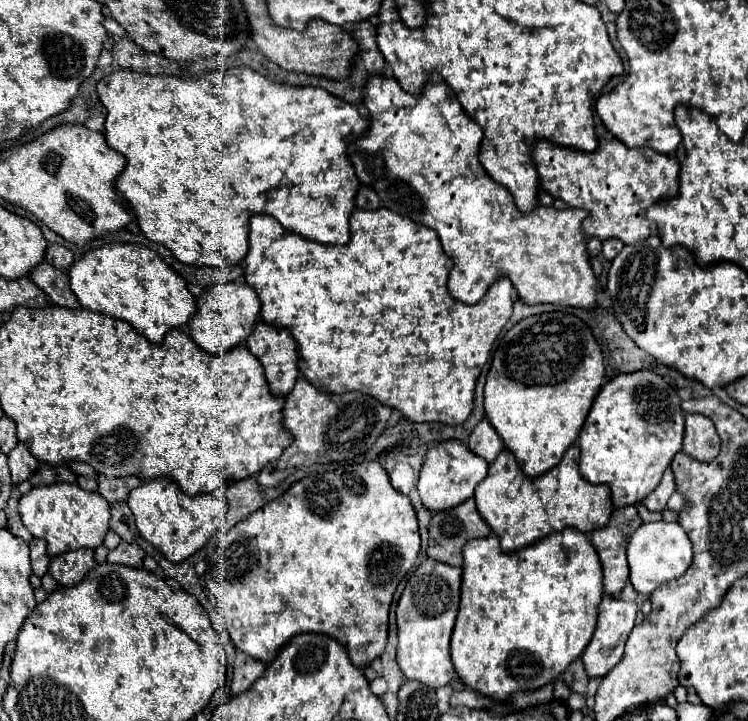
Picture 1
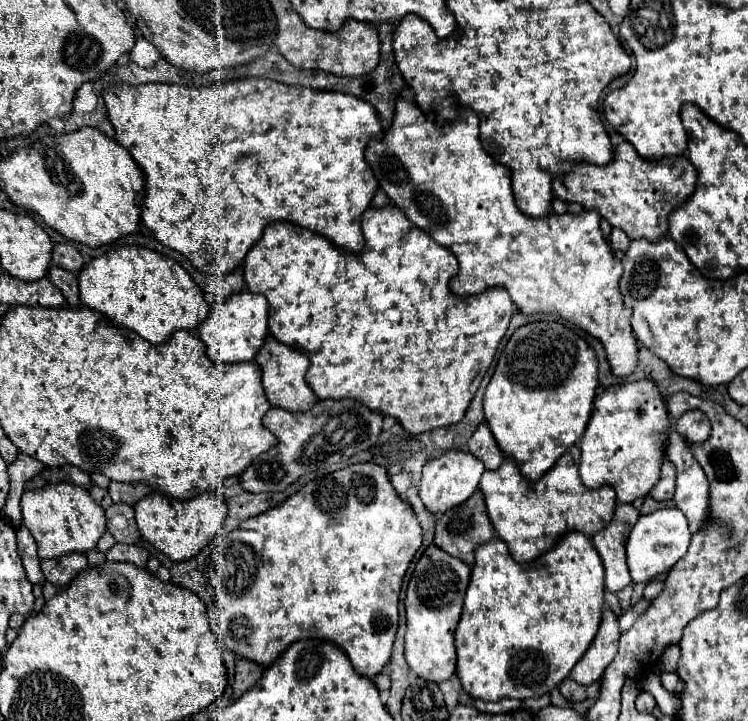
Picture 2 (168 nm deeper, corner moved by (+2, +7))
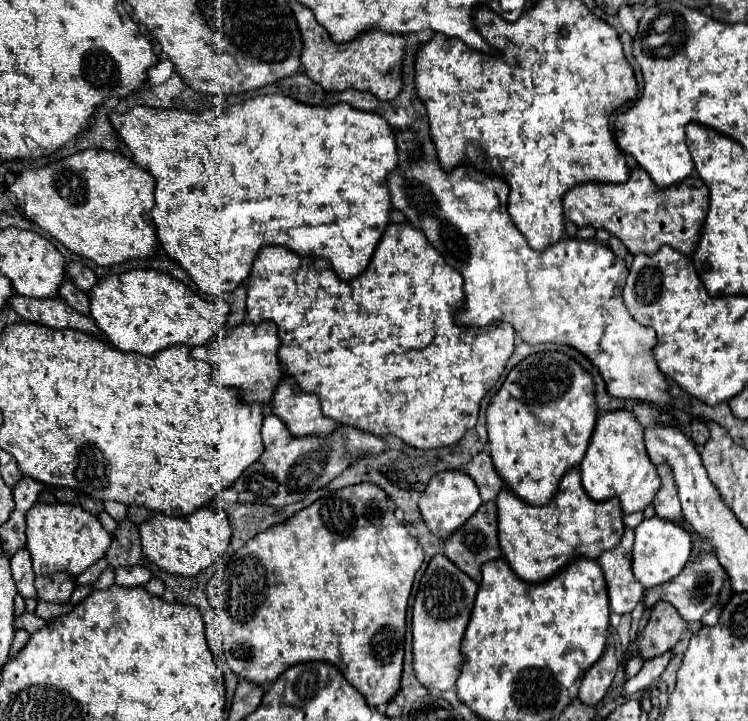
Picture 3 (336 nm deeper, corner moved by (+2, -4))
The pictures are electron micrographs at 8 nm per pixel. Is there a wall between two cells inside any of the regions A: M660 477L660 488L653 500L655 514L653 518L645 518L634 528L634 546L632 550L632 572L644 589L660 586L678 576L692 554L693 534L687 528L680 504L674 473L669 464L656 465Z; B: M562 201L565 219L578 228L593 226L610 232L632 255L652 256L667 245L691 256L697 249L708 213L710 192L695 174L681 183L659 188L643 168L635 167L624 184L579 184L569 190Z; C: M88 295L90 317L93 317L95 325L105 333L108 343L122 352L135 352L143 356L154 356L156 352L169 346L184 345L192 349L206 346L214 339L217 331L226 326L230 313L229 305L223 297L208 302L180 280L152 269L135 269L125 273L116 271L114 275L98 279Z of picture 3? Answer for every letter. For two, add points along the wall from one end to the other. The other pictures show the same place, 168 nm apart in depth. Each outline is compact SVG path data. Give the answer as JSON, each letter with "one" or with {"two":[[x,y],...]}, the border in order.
{"A":{"two":[[656,515],[670,520],[684,527]]},"B":"one","C":"one"}

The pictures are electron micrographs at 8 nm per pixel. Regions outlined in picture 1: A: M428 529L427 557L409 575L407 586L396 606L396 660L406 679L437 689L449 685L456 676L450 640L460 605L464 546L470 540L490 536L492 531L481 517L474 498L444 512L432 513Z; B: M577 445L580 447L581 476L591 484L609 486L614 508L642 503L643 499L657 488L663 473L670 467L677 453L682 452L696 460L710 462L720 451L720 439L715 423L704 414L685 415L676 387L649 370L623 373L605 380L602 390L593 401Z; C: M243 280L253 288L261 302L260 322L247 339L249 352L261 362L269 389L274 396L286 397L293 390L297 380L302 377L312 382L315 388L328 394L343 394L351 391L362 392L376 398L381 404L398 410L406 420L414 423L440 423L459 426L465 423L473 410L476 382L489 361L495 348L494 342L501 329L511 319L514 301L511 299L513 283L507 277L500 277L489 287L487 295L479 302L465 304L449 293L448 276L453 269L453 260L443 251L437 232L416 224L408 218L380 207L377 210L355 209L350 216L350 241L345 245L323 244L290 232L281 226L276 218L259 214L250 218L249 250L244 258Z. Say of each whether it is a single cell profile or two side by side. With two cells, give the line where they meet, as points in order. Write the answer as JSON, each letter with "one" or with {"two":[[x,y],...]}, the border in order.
{"A":{"two":[[427,557],[429,556],[450,565],[461,567]]},"B":{"two":[[685,415],[683,433],[681,451]]},"C":{"two":[[260,321],[278,326],[290,335],[297,352],[297,367],[300,376]]}}

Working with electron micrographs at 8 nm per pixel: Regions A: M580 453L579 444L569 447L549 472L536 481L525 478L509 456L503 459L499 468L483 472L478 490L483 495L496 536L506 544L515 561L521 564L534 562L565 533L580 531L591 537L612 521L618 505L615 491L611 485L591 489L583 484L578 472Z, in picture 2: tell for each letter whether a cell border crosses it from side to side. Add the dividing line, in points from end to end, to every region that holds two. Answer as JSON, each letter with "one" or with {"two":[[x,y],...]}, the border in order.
{"A":"one"}

